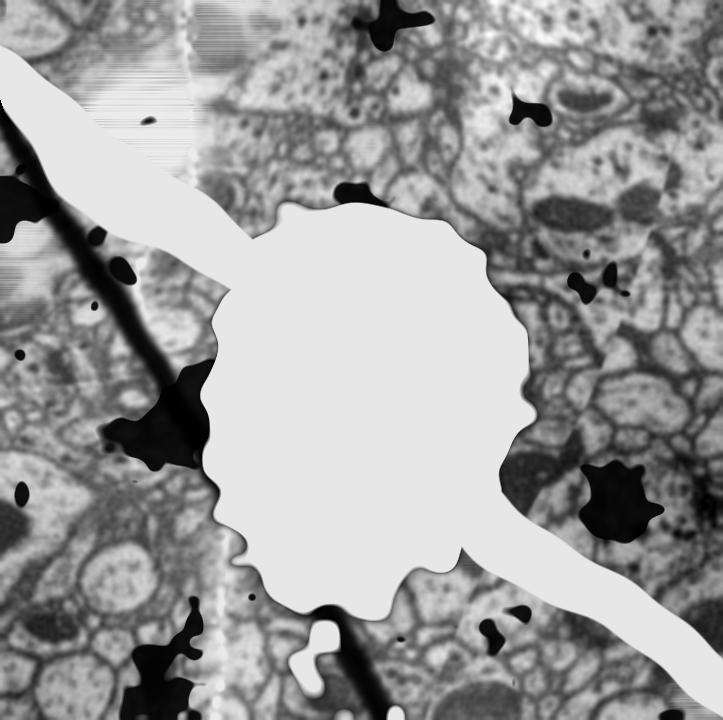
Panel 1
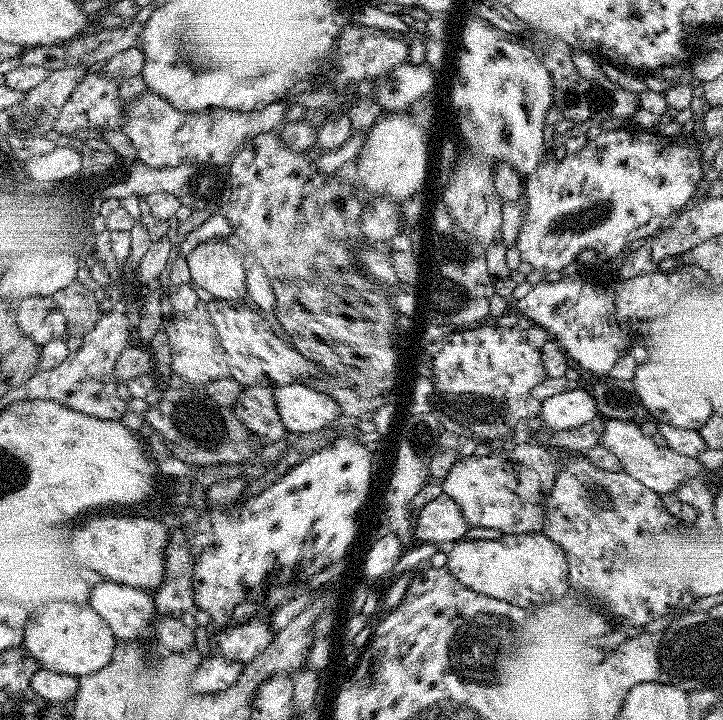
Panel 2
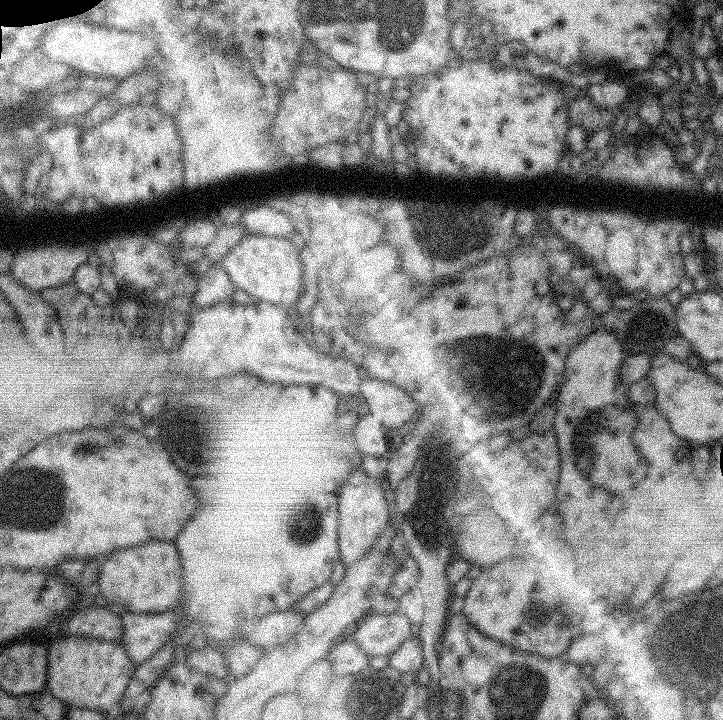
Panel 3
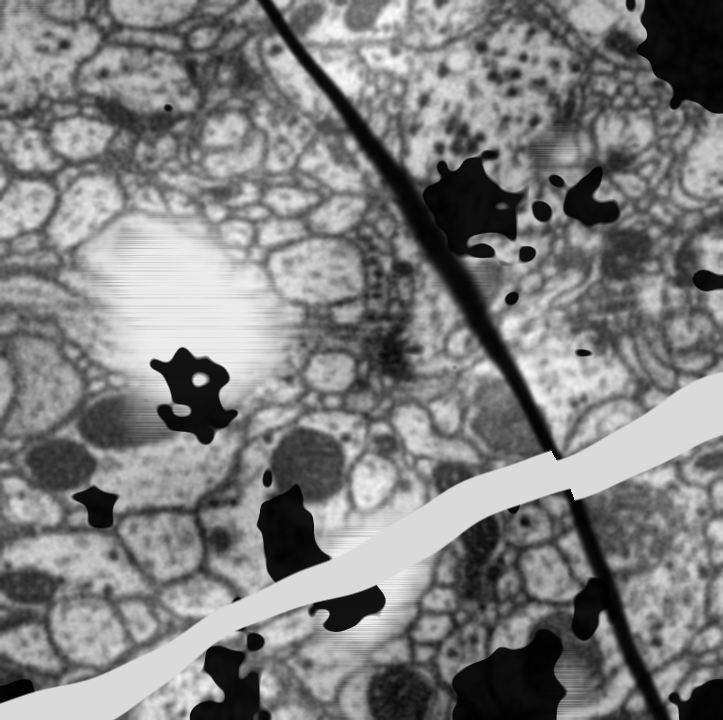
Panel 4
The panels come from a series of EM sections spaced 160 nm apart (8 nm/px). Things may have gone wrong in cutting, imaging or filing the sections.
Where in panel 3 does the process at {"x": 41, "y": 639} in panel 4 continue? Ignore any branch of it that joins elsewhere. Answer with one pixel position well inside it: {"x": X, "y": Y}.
{"x": 23, "y": 669}

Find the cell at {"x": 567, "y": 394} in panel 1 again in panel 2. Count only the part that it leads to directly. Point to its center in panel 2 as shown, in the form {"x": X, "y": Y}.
{"x": 569, "y": 410}

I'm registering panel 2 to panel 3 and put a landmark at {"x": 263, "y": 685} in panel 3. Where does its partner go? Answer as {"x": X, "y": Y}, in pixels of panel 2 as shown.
{"x": 261, "y": 692}

